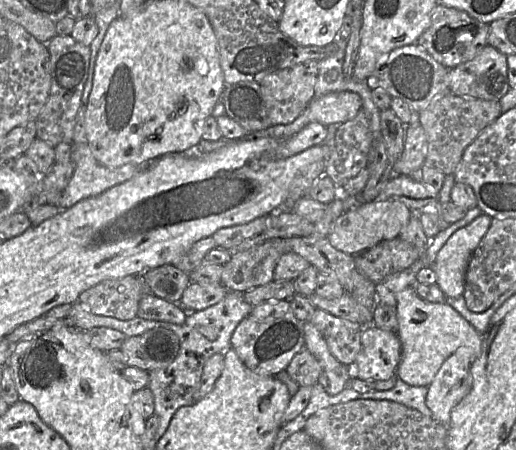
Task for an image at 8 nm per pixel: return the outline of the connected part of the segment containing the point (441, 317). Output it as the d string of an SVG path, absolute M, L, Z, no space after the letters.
M407 287L396 293L396 311L398 330L396 335L401 343L401 358L396 375L411 386L428 387L444 361L459 348L465 347L470 351L470 364L480 355L483 335L465 320L454 308L446 303L428 302L420 297L414 287Z

